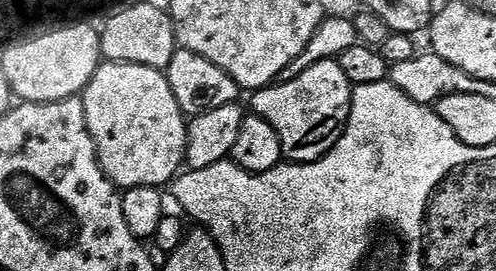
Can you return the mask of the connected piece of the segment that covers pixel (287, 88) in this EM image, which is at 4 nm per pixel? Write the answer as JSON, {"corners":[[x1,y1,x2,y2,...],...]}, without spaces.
{"corners":[[338,59,317,62,317,66,309,66,297,78,292,80,283,80,268,84,267,87,258,89,251,100,250,111,254,115,265,118,273,130,277,130,277,138,281,138,283,155,288,161,297,164,311,164,319,160,343,137,343,128,347,124,347,119,351,113,351,93,353,85,349,78,346,77,345,70,342,69]]}

